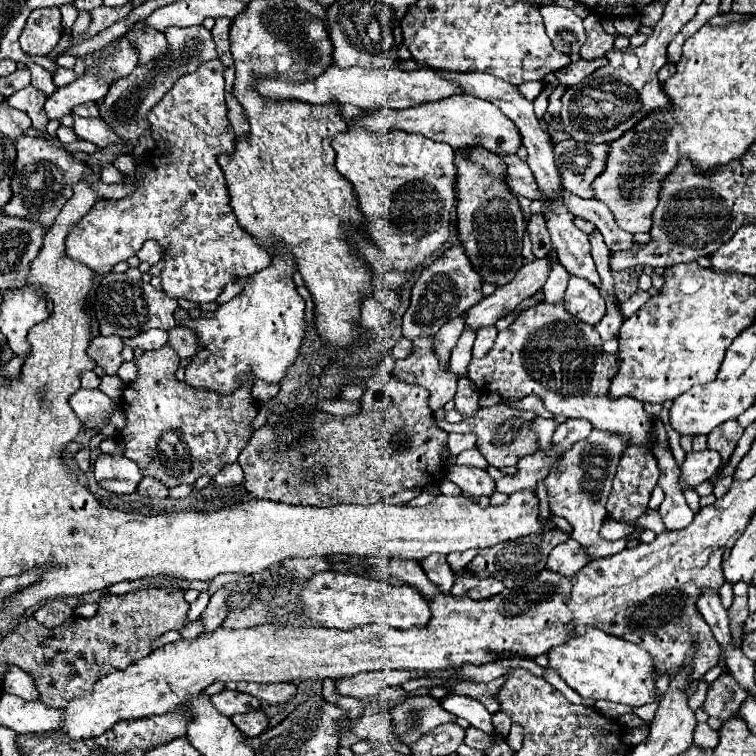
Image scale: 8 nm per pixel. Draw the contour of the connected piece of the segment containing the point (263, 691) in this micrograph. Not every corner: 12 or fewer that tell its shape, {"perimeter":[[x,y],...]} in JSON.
{"perimeter":[[227,682],[231,690],[251,694],[267,704],[289,702],[295,684]]}

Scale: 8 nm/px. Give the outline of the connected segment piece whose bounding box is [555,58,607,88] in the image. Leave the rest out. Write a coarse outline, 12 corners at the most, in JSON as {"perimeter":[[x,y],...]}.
{"perimeter":[[605,58],[577,60],[555,76],[561,86],[571,88],[585,76],[607,64]]}

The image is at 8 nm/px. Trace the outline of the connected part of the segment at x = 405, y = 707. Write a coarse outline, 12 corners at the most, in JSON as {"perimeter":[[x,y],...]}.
{"perimeter":[[413,696],[391,710],[397,738],[417,742],[425,730],[455,722],[433,696]]}

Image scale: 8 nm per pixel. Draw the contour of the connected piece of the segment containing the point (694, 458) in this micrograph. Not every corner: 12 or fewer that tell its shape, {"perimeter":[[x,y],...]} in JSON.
{"perimeter":[[713,450],[689,452],[679,466],[679,486],[695,488],[721,464]]}

